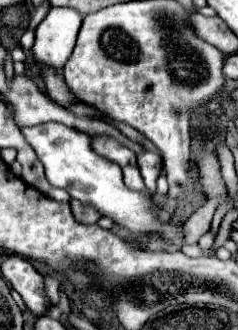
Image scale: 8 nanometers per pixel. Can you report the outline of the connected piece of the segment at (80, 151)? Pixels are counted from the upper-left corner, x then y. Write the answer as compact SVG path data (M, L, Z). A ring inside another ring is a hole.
M58 122L26 126L26 128L22 128L22 134L24 134L26 142L34 148L38 160L42 162L42 166L46 170L46 178L52 186L64 188L72 198L98 208L104 216L112 218L114 224L128 228L138 238L146 236L146 234L152 234L152 236L158 234L158 236L164 236L170 244L182 242L182 228L162 222L152 210L150 196L142 196L140 192L128 190L122 182L120 166L98 156L90 148L88 134L84 134L76 128L58 124Z

